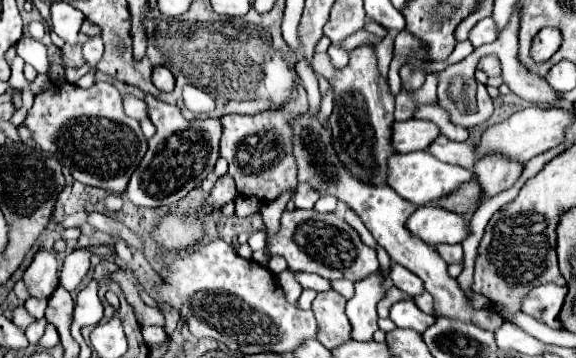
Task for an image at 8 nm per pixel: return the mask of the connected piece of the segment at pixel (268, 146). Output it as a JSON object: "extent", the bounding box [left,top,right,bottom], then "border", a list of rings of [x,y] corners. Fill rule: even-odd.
{"extent":[221,80,308,203],"border":[[[300,80],[296,81],[298,95],[275,111],[255,115],[223,115],[221,117],[221,157],[229,161],[229,175],[237,183],[239,195],[253,195],[263,203],[279,199],[285,191],[297,189],[295,161],[291,159],[291,119],[308,111],[307,93]]]}

